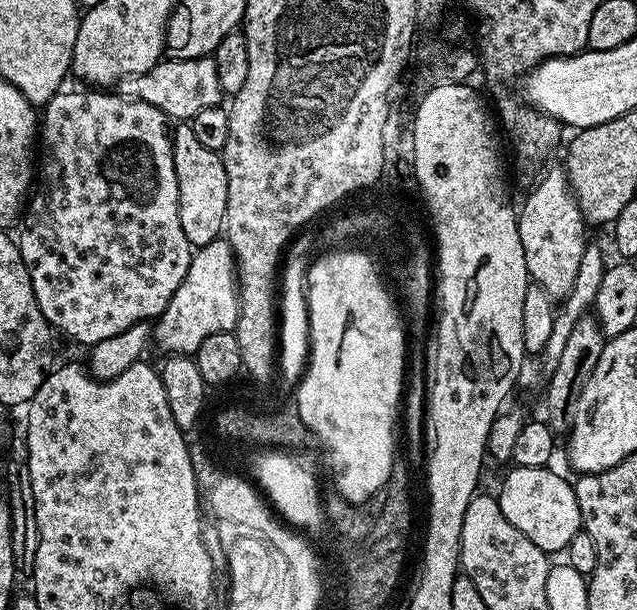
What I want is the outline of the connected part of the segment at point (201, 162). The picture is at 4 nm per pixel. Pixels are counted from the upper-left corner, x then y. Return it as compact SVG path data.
M181 125L172 132L175 177L179 181L179 225L183 225L183 237L187 237L190 248L196 249L222 238L227 213L227 169L220 154L207 149L195 137L192 126Z

